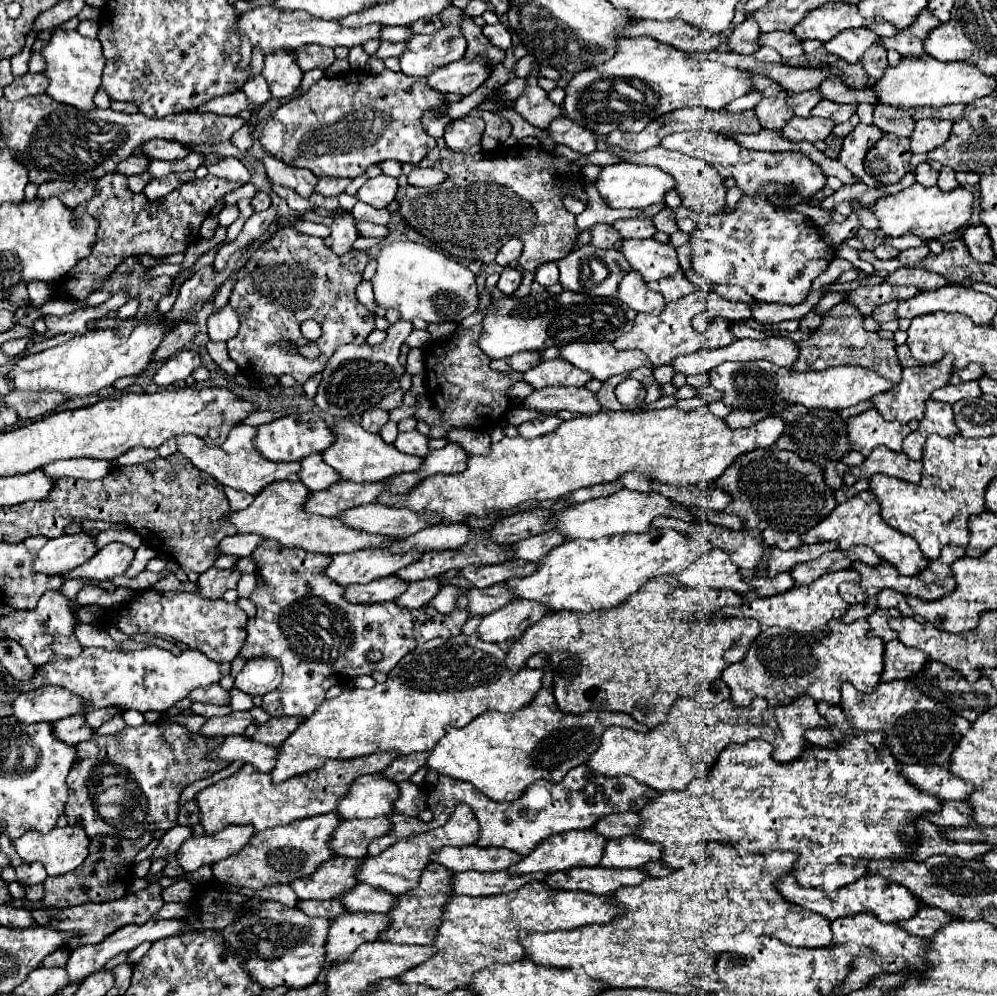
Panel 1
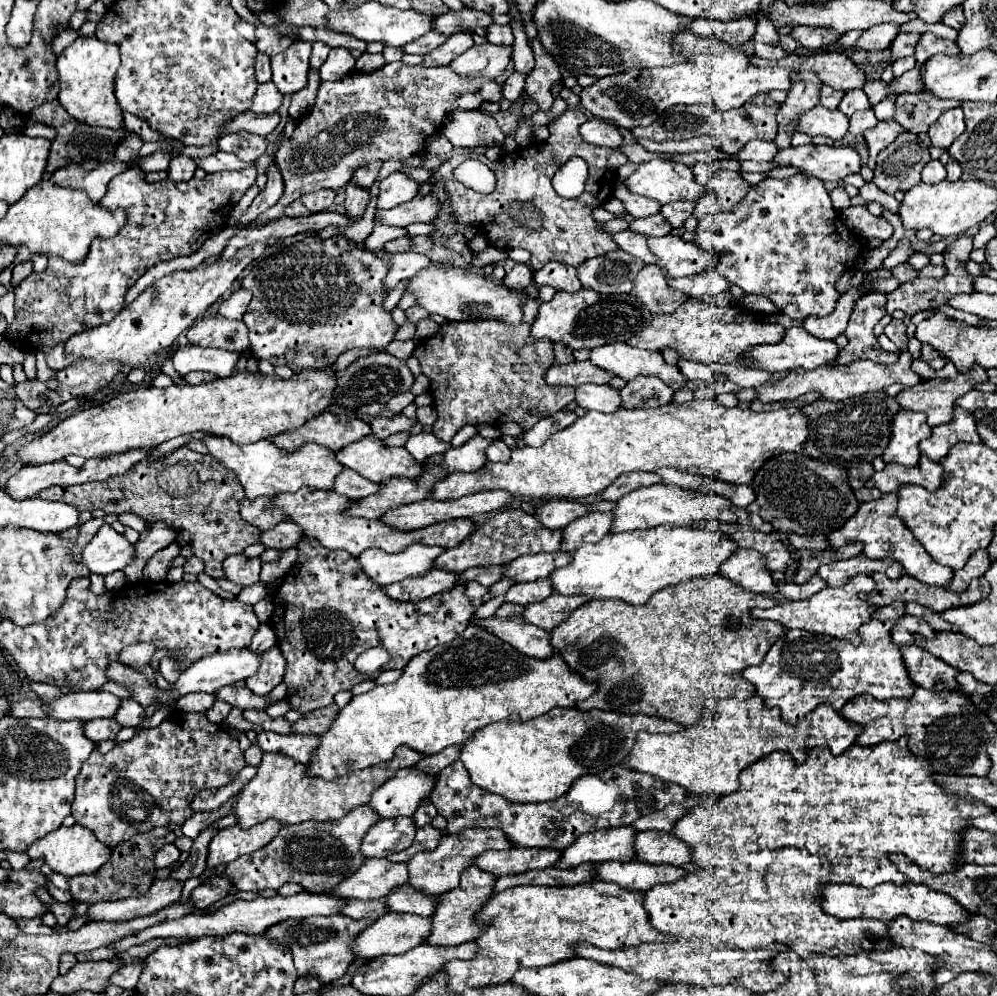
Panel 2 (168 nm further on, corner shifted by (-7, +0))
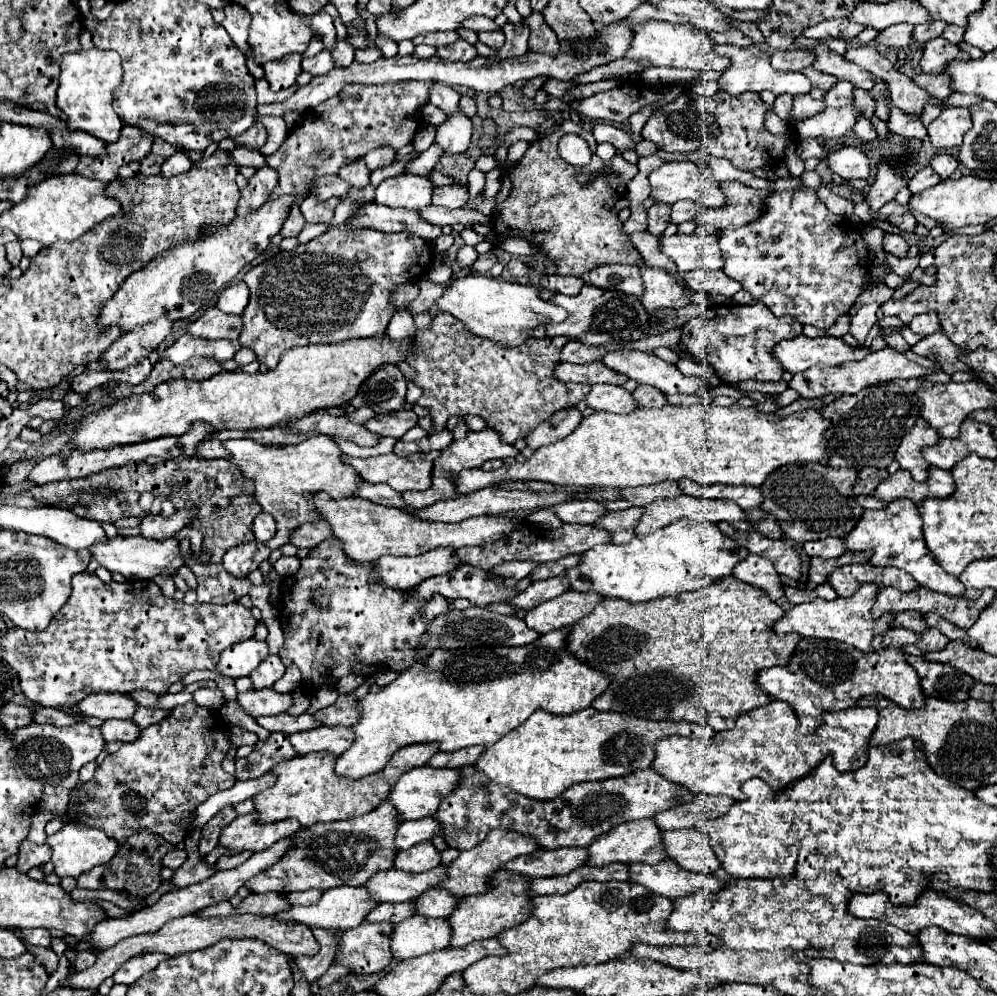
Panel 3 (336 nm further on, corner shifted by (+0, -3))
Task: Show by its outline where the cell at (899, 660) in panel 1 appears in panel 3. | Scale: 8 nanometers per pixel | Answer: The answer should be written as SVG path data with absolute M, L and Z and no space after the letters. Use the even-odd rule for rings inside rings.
M907 656L907 662L917 670L925 696L935 696L951 702L963 702L969 698L969 690L973 688L975 680L965 672L949 664L929 662L921 656Z

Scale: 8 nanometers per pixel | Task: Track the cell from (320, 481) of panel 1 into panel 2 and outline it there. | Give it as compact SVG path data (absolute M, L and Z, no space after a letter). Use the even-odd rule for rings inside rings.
M344 469L340 473L340 477L334 479L334 489L332 491L340 493L340 495L346 495L348 499L352 499L352 497L368 497L368 495L376 493L378 487L380 487L378 483L372 483L372 481L364 479L356 471Z

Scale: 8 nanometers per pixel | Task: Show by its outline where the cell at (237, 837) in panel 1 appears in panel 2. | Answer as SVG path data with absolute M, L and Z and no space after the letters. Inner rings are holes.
M264 821L254 825L252 829L240 829L238 825L220 829L208 845L206 865L212 869L222 863L226 865L242 855L254 853L256 849L262 849L268 841L272 841L280 827L280 821Z

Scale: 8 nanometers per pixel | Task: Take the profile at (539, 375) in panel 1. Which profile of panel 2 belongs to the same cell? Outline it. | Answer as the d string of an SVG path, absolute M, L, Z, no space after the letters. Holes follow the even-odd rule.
M574 361L568 365L554 365L546 371L546 383L548 385L572 386L594 383L598 385L608 384L614 375L592 365L590 361Z

